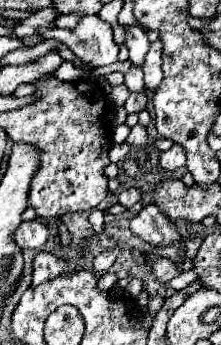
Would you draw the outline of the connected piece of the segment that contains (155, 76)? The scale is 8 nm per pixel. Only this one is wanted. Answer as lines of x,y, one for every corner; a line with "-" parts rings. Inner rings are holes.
154,41
144,59
144,83
148,91
156,91
162,81
162,43

